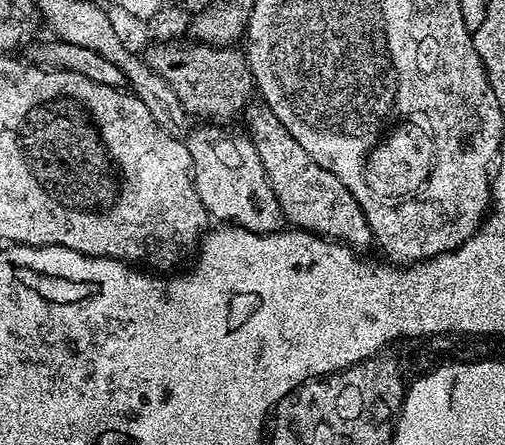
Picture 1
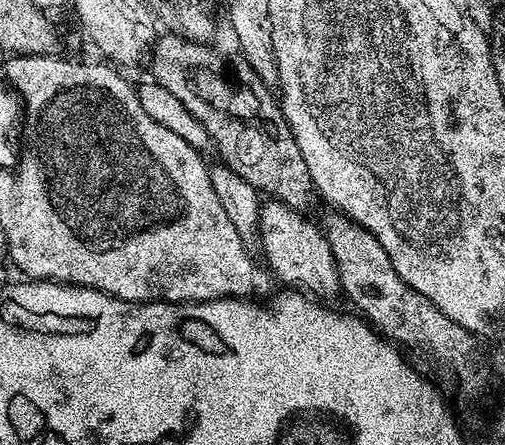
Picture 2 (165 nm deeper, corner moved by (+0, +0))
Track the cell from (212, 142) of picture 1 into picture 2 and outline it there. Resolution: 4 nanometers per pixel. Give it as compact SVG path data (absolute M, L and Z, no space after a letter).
M265 199L260 206L260 248L264 260L278 279L292 290L299 290L321 302L332 302L341 295L340 275L324 237L321 225L305 213L295 212L281 200Z

